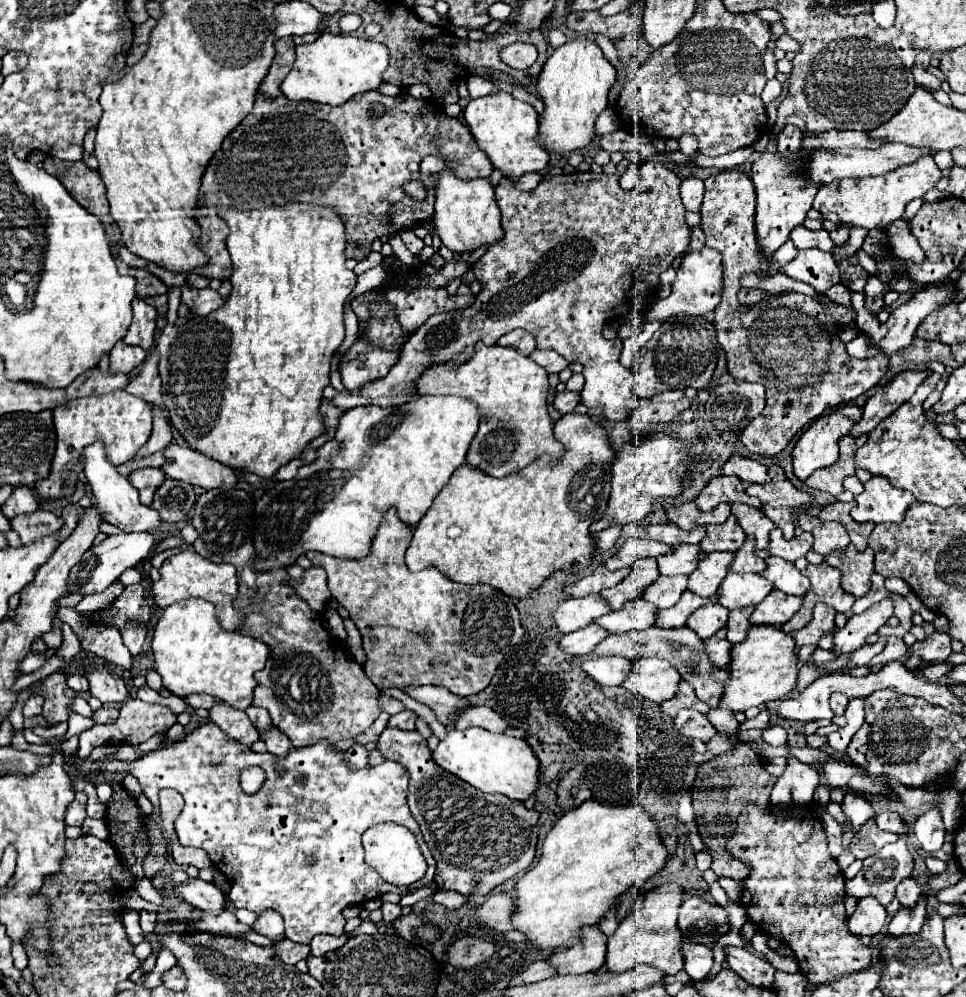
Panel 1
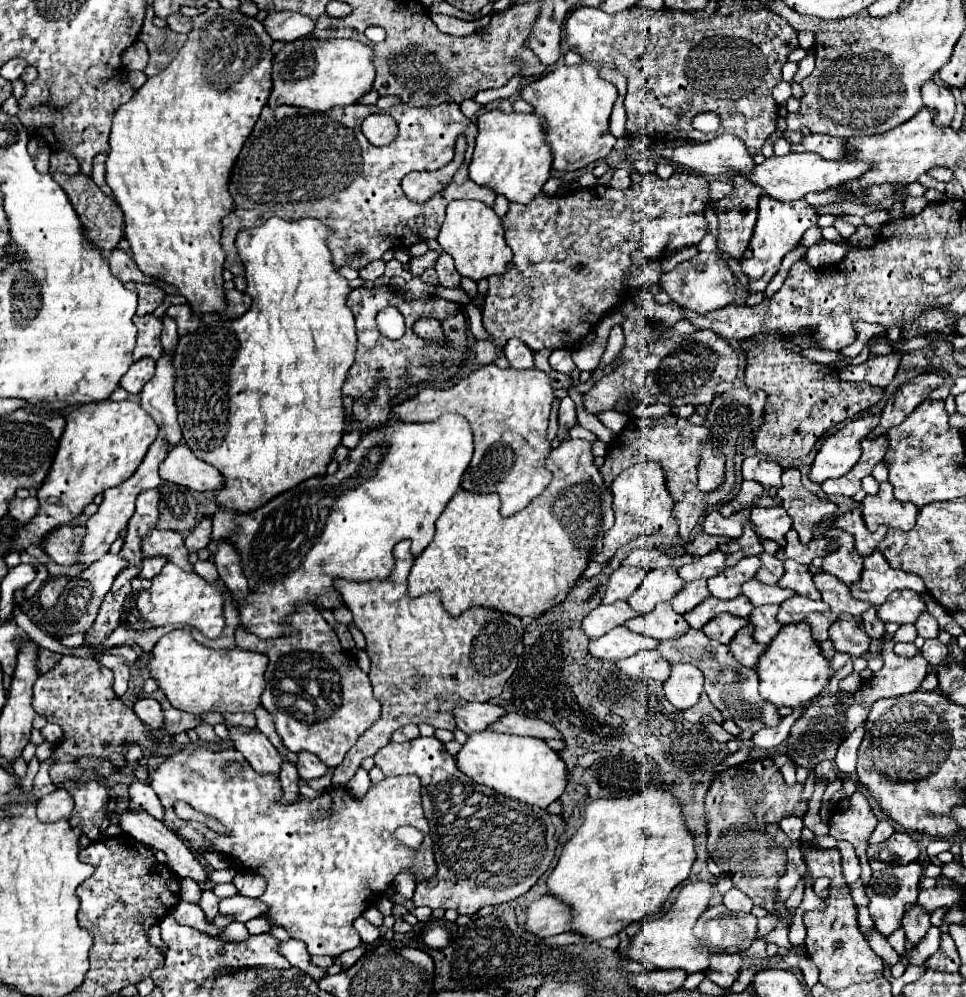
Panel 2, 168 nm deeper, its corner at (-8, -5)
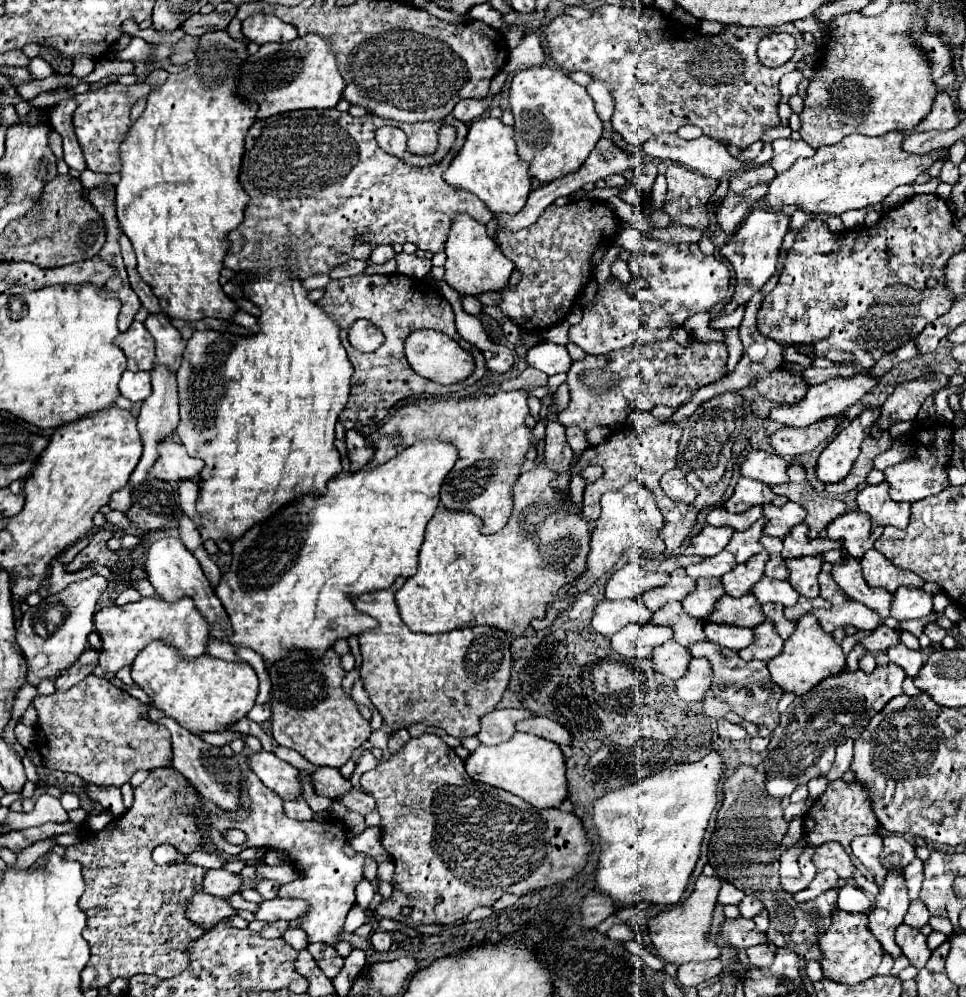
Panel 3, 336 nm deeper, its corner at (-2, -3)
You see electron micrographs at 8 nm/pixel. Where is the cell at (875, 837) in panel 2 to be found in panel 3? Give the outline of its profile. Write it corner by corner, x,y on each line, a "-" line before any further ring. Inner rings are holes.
875,834
875,836
859,836
851,842
851,850
853,854
857,856
857,860
873,872
875,876
875,884
877,886
883,886
883,880
887,876
887,870
881,866
879,862
879,854
883,850
883,842
881,842
881,836

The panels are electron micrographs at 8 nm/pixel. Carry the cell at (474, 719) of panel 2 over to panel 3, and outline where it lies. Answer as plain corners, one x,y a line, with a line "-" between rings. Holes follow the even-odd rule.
511,708
489,712
481,720
481,732
477,734
477,738
483,744
507,742
517,732
515,724
525,718
531,718
531,716
533,716
533,712
529,712
529,710
511,710

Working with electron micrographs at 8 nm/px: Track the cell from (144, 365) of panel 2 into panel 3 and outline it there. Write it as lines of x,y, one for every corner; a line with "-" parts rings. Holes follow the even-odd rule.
125,370
123,376
121,376
121,382
119,382
119,390
121,390
121,396
131,400
133,404
143,402
151,394
149,372
129,372
129,370

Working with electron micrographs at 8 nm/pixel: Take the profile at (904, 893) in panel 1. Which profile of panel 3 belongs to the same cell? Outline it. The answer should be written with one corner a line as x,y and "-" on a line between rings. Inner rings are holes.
901,924
899,926
899,932
895,934
895,938
897,938
897,944
903,950
903,954
909,958
909,962
917,970
921,970
927,964
929,956
931,956
931,950
927,946
925,936
917,928
911,928
907,924

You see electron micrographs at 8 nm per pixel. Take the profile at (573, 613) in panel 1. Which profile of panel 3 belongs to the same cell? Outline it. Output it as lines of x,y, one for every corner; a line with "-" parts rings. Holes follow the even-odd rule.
603,600
595,608
595,616
591,620
591,628
603,636
613,636
627,624
649,624
651,610
643,600

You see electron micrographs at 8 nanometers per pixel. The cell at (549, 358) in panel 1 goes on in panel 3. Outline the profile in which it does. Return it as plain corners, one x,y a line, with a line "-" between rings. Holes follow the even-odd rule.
539,342
533,348
529,348
525,360
529,366
545,372
547,376
567,372
571,368
571,358
567,354
567,348
551,342

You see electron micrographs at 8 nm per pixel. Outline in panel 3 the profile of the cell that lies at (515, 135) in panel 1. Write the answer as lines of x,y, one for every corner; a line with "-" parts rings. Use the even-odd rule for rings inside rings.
479,118
469,126
467,140
457,152
449,168
443,172
443,180
457,188
475,194
493,214
507,212
517,214
531,190
531,176
527,164
517,156
517,146
513,140
513,126
501,124
497,118

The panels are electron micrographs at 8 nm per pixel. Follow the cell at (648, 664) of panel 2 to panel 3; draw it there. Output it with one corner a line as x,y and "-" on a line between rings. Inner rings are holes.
669,640
667,644
663,644
663,648
657,648
653,654
653,664
655,664
655,670
659,674
665,674
669,678
681,678
687,674
689,670
689,660
693,658
689,648
677,644
675,640

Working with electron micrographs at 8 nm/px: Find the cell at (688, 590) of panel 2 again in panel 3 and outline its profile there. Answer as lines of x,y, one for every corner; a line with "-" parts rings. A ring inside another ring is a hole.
703,578
697,580
697,590
691,592
691,596
687,596
687,600
683,600
683,608
685,612
689,612
691,616
699,616
699,618
707,618
713,614
715,610
715,602
725,594
723,590
723,582
719,578

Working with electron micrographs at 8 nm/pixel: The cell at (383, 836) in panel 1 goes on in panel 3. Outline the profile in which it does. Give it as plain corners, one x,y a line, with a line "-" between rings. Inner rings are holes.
435,734
411,738
403,752
391,754
389,760
363,774
361,784
377,800
383,834
381,842
395,864
393,894
371,910
375,922
391,918
411,928
421,924
449,924
451,920
465,918
473,908
491,906
503,894
525,896
545,886
565,882
585,868
591,854
591,842
583,822
575,814
537,810
507,790
489,788
471,780
465,772
465,762
-
405,906
411,908
409,916
401,914

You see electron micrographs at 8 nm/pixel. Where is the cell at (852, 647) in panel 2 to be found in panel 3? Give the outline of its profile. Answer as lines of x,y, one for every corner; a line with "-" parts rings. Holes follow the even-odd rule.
879,626
879,628
875,628
867,638
863,638
861,644
863,644
865,650
869,650
869,652
887,652
891,646
901,644
901,638
899,638
899,634
895,632
895,628

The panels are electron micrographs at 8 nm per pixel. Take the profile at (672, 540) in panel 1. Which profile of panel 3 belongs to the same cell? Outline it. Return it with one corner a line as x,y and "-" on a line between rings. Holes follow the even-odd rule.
705,526
693,540
691,540
691,552
697,556
715,556
719,554
727,542
733,536
733,528
731,526

